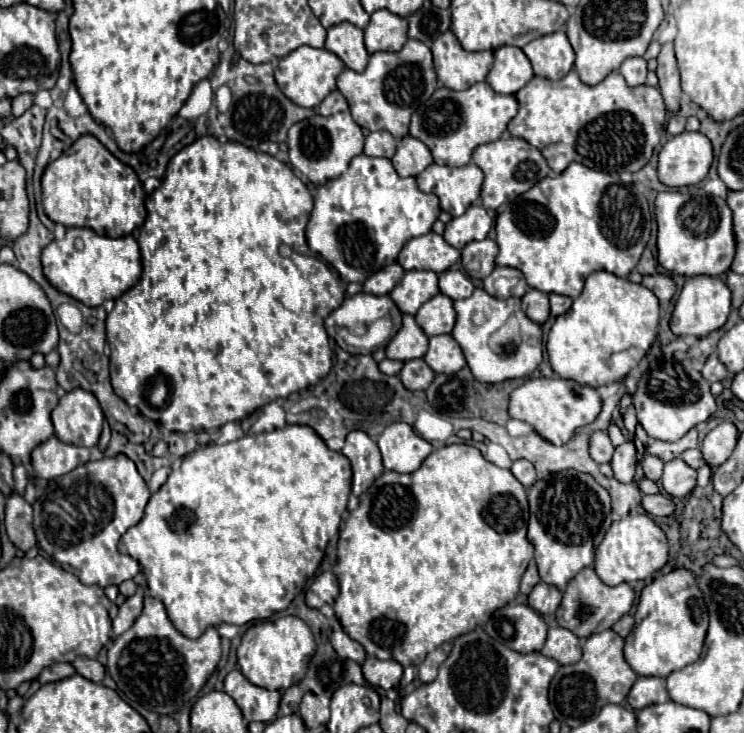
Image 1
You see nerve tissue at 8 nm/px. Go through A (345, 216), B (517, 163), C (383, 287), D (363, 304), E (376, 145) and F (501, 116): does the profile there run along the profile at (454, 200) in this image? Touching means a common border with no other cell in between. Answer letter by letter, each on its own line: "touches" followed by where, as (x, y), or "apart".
A: touches (428, 192)
B: touches (483, 177)
C: apart
D: apart
E: apart
F: touches (451, 166)

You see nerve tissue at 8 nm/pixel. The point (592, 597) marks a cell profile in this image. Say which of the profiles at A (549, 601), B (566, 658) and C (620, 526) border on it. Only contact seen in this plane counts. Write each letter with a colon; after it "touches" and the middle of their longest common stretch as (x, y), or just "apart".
A: touches (559, 605)
B: touches (570, 631)
C: touches (607, 583)

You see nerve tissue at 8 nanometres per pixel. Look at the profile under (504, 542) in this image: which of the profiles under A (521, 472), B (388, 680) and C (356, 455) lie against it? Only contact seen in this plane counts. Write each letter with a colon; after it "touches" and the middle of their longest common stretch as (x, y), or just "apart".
A: touches (518, 480)
B: touches (386, 659)
C: touches (372, 483)

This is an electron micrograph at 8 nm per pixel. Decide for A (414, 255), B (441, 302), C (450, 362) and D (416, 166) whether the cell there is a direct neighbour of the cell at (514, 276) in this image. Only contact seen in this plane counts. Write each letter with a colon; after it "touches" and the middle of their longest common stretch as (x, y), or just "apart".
A: apart
B: apart
C: apart
D: apart

